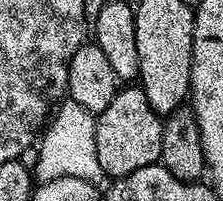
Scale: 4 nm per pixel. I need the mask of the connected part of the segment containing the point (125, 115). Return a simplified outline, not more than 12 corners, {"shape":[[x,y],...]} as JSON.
{"shape":[[139,86],[96,117],[106,177],[160,161],[163,117]]}

